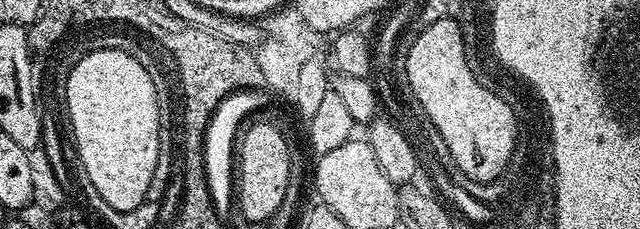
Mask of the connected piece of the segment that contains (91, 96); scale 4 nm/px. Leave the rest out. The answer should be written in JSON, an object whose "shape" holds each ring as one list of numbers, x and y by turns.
{"shape":[[103,49,85,55,74,68,66,81,64,110,74,126,77,142,77,155,81,161,83,174,89,178,88,186,115,209,135,209,147,197,147,185,151,185,151,176,159,170,159,106,156,104,155,85,126,51]]}

